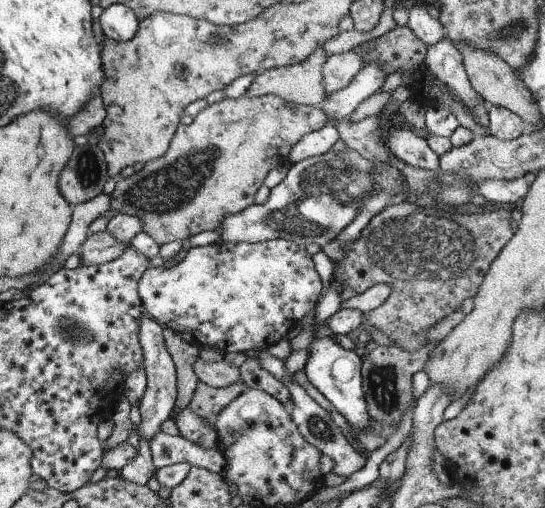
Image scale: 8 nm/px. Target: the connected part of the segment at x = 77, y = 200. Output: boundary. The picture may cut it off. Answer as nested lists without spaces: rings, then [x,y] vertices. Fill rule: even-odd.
[[[94,144],[73,147],[68,162],[58,174],[58,190],[70,206],[82,204],[102,193],[107,166]]]

